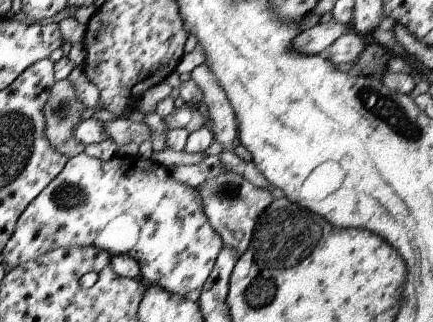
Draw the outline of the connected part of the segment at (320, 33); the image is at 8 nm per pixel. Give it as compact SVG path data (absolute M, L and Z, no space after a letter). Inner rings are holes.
M333 18L327 23L317 23L312 28L303 30L301 36L297 36L293 48L297 46L297 50L305 54L319 54L349 29L350 26L335 22Z

